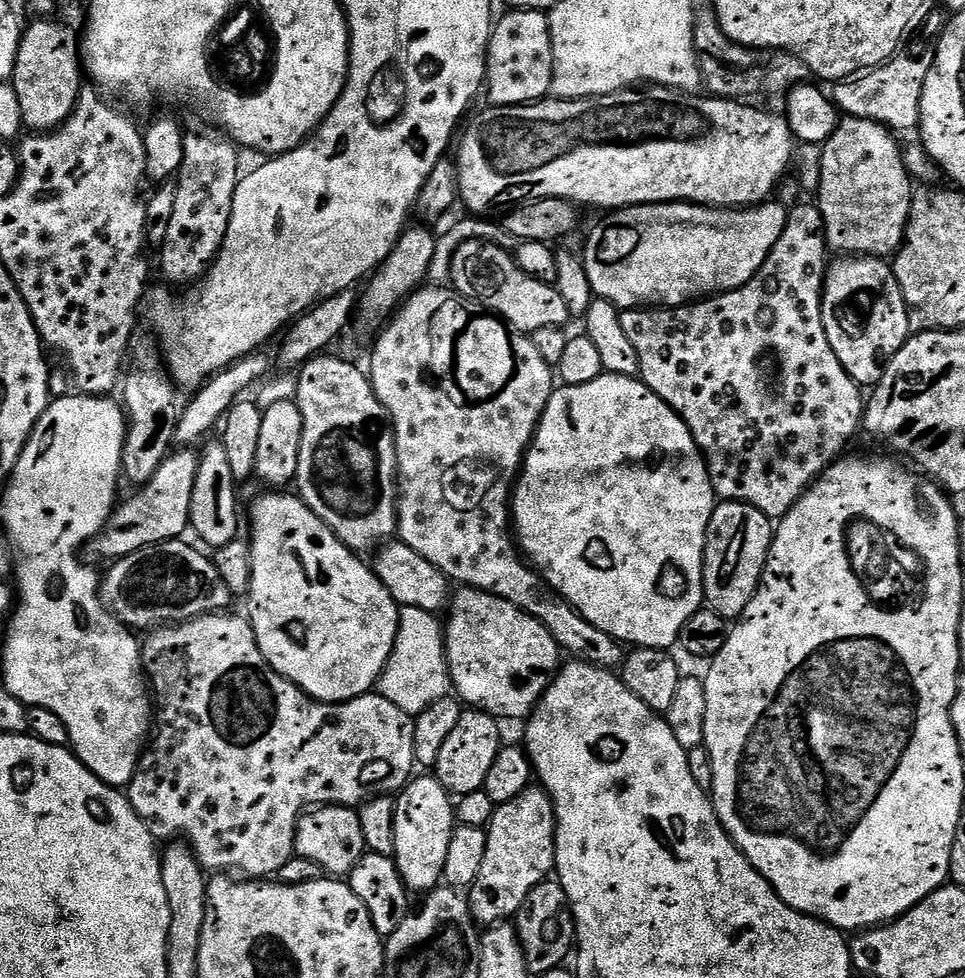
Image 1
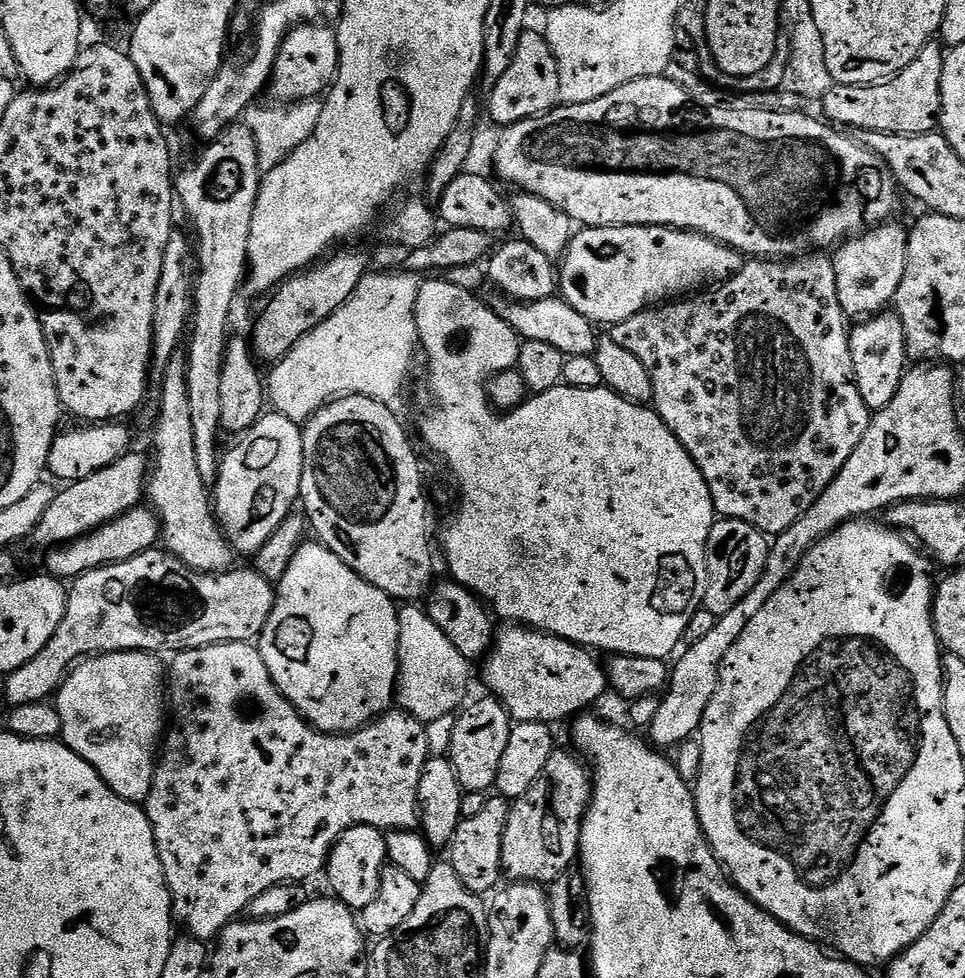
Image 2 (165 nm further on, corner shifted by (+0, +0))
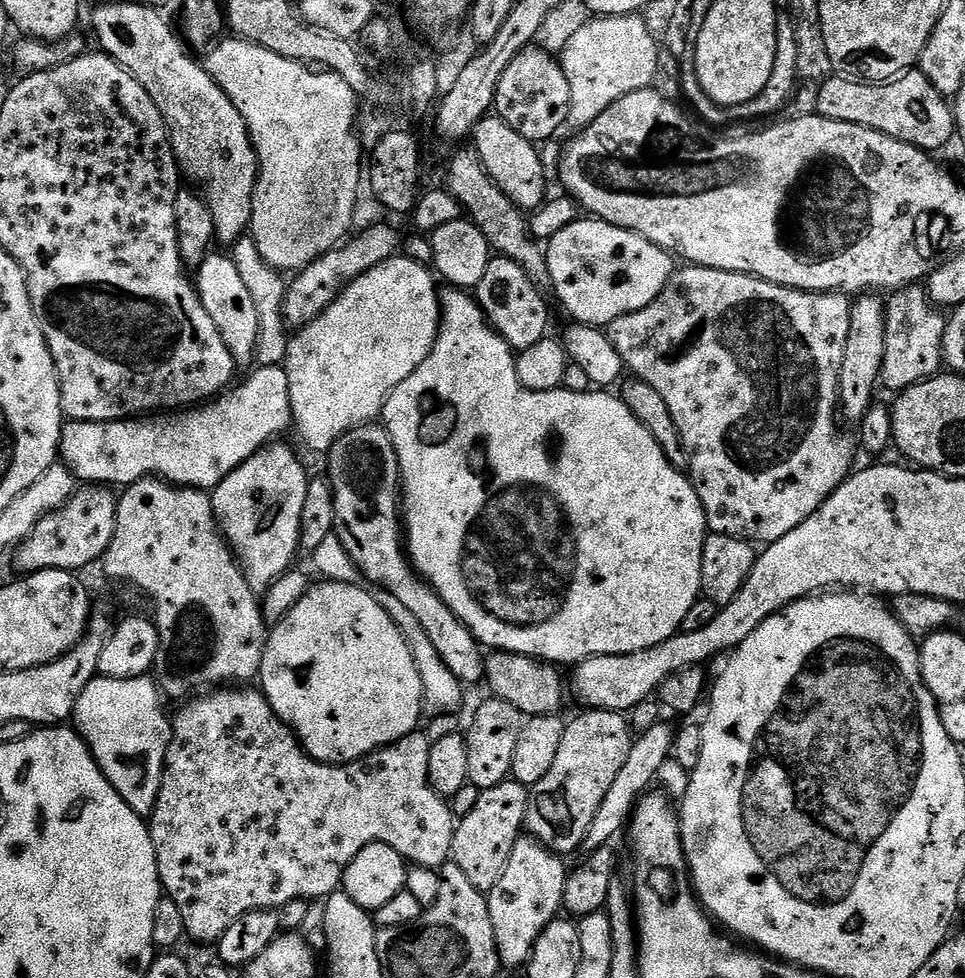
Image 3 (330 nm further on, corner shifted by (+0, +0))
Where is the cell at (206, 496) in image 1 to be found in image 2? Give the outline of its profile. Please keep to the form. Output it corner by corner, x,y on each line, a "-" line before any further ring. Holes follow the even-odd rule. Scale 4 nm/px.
237,122
221,134
218,139
205,143
204,148
200,152
200,157
185,170
184,173
177,175
174,180
174,192
180,200
184,203
184,212
192,219
192,224
196,227
195,239
198,241
198,273
194,278
193,300
190,315
190,337
186,342
186,359
188,361
188,393
190,394
190,415
194,421
194,451
198,457
198,470
202,474
202,482
209,486
215,485
216,475
220,473
220,461
222,459
222,447
220,448
220,436
222,437
222,429
220,423
222,422
222,370
224,369
224,355
228,349
228,341
230,333
228,333
228,323
232,320
232,307
236,304
236,295
240,292
240,287
245,287
246,277
248,275
248,246
250,244
250,222
254,218
254,206
258,198
258,190
260,189
260,181
262,179
262,169
258,162
258,150
254,142
254,134
243,122

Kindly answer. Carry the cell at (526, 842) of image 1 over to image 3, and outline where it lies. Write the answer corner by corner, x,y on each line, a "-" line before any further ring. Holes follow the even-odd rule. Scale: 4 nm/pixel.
619,712
581,713
565,723
554,767
542,782
531,785
528,798
527,835
557,854
581,851
602,798
606,798
614,777
621,772
626,758
630,758
634,739
629,721

